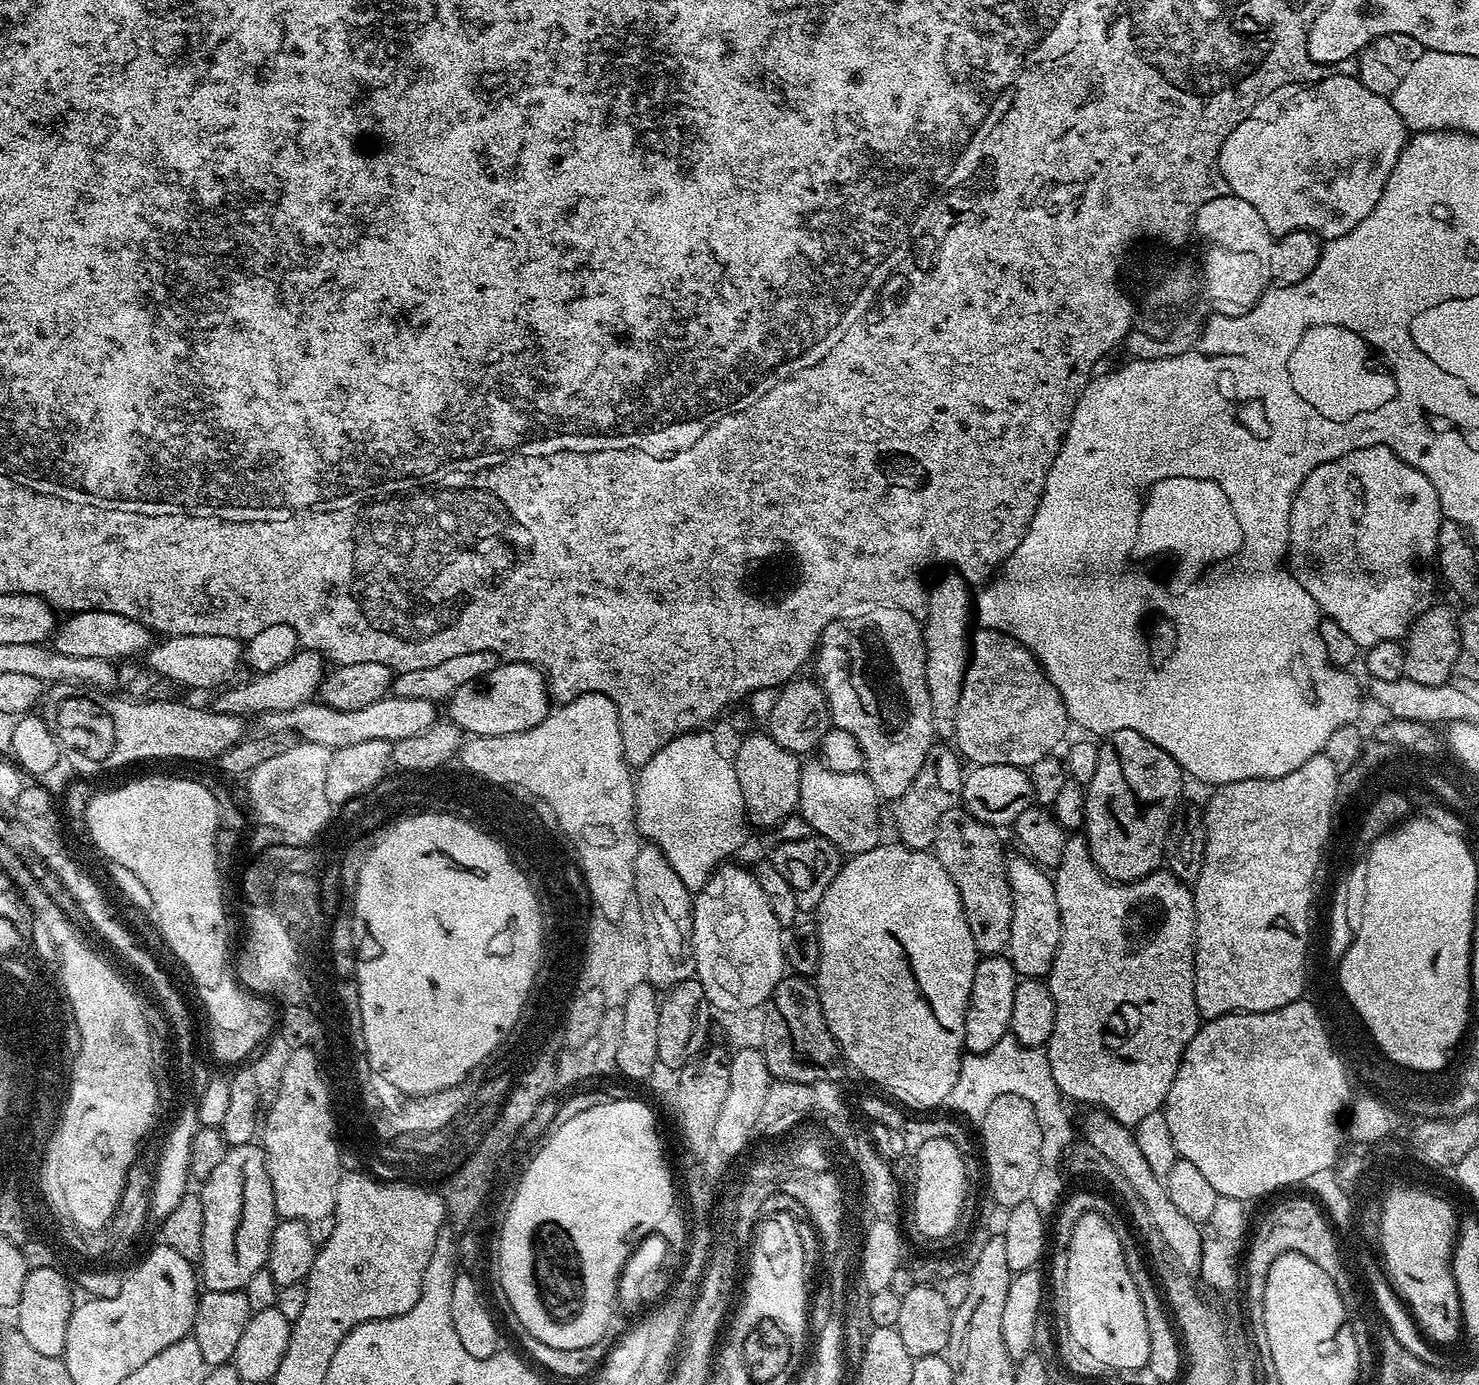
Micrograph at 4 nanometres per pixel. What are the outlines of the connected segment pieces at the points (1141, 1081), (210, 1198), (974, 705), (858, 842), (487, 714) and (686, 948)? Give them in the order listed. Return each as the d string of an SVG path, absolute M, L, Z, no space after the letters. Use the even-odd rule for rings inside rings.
M1072 834L1068 836L1066 846L1062 850L1062 862L1054 870L1054 883L1056 885L1056 897L1058 898L1058 910L1060 911L1060 945L1056 951L1056 957L1052 968L1047 974L1046 983L1050 994L1054 998L1056 1013L1054 1014L1054 1030L1050 1034L1046 1051L1050 1062L1050 1074L1054 1074L1054 1082L1058 1086L1061 1096L1069 1101L1077 1100L1080 1104L1092 1104L1093 1109L1108 1113L1118 1122L1135 1126L1142 1122L1149 1114L1161 1111L1164 1106L1166 1094L1170 1094L1170 1082L1174 1082L1174 1074L1178 1074L1180 1060L1184 1057L1184 1051L1194 1034L1200 1028L1202 1017L1196 999L1194 998L1194 982L1196 981L1196 911L1192 901L1192 888L1183 884L1174 873L1167 870L1157 870L1142 880L1131 880L1128 884L1122 884L1115 880L1109 880L1098 870L1094 858L1088 849L1088 841L1083 835ZM1149 899L1160 900L1160 932L1148 940L1148 944L1136 944L1132 936L1124 933L1124 920L1126 913L1138 902L1146 902Z
M235 1146L229 1147L226 1158L222 1158L222 1163L214 1169L214 1174L210 1174L208 1180L203 1181L199 1189L202 1198L202 1258L198 1262L198 1276L202 1281L203 1287L209 1292L214 1290L242 1290L242 1274L236 1268L238 1262L238 1246L232 1244L232 1234L238 1234L244 1224L244 1214L242 1214L242 1198L240 1190L246 1186L240 1186L242 1176L242 1164L246 1160L246 1150L237 1150Z
M977 627L970 636L968 669L962 698L958 698L954 744L961 757L972 766L1005 764L1027 769L1034 762L1049 759L1068 728L1062 694L1058 694L1035 654L997 628Z
M805 763L800 769L799 815L822 838L840 849L844 854L874 850L882 843L880 836L880 804L882 797L870 782L867 772L838 774L822 763Z
M511 662L497 663L490 674L486 674L483 680L466 682L466 686L458 686L458 690L447 701L447 719L457 724L460 731L473 736L501 736L502 734L518 734L522 730L530 730L538 726L548 717L550 711L550 693L546 687L544 673L533 664L513 664Z
M650 843L641 847L638 858L634 858L634 901L642 916L643 934L646 942L648 961L647 983L657 990L667 990L681 984L684 980L691 980L696 975L695 950L692 948L692 911L693 893L674 874L674 866L666 862L666 854Z

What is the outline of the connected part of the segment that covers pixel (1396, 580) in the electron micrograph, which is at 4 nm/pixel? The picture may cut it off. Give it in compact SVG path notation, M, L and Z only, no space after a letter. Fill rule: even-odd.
M1381 444L1366 446L1362 450L1342 454L1342 458L1334 458L1330 462L1318 466L1302 482L1302 486L1297 490L1290 506L1286 563L1292 576L1302 586L1302 590L1306 590L1306 594L1310 594L1310 598L1314 598L1314 602L1320 607L1321 613L1327 619L1338 622L1338 626L1342 626L1342 630L1346 630L1346 634L1350 634L1350 638L1354 638L1354 642L1361 650L1367 650L1378 646L1379 643L1390 642L1391 640L1400 642L1407 637L1412 623L1434 603L1432 587L1435 586L1436 580L1438 584L1438 576L1434 571L1434 565L1436 564L1438 530L1441 523L1442 513L1438 502L1438 494L1434 490L1430 478L1426 478L1426 474L1414 470L1414 466L1402 462L1402 458L1398 458L1398 454L1394 454L1394 450L1390 450Z

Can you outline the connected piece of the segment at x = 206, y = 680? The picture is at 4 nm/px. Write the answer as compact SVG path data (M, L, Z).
M194 634L193 636L169 636L153 643L146 653L147 667L157 672L158 676L165 676L178 682L181 689L221 687L242 662L241 641L214 634Z

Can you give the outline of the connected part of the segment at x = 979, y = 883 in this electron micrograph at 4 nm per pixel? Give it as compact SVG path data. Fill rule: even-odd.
M957 806L942 814L942 822L938 822L938 834L931 846L938 862L946 866L946 874L950 874L954 886L958 886L962 910L966 914L970 934L974 934L974 946L981 957L1001 955L1010 942L1012 891L1000 835L992 825L978 822L978 818L971 816L963 806Z

